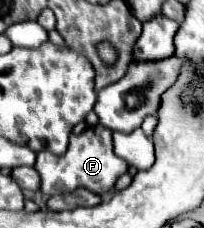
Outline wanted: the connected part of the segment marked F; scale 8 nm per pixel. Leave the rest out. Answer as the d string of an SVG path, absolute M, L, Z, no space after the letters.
M98 125L88 127L82 135L70 135L70 145L64 155L40 151L34 167L42 175L42 193L48 197L72 193L80 187L102 195L110 191L116 179L128 171L128 165L124 163L124 159L116 157L112 151L112 131L106 127L98 127Z

